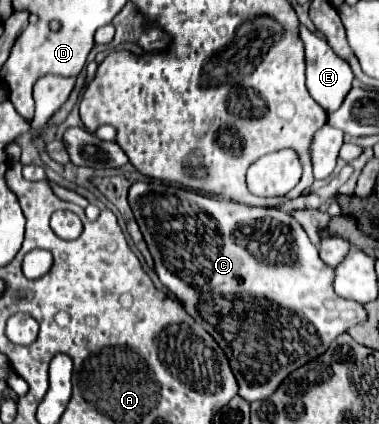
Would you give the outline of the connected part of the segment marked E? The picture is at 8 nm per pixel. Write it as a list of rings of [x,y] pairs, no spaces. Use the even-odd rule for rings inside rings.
[[[300,26],[300,36],[302,36],[302,42],[304,42],[304,48],[306,48],[306,84],[308,84],[308,92],[310,96],[330,114],[330,112],[336,112],[346,94],[350,92],[352,88],[352,80],[354,80],[354,74],[350,70],[350,66],[346,64],[346,60],[342,60],[340,56],[334,54],[334,50],[326,44],[324,38],[318,38],[314,36],[312,32],[308,32],[304,26]]]

